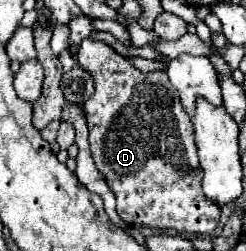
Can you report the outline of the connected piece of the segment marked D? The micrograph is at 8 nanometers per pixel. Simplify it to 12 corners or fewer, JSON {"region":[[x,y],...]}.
{"region":[[82,40],[90,152],[130,226],[214,234],[166,72]]}

